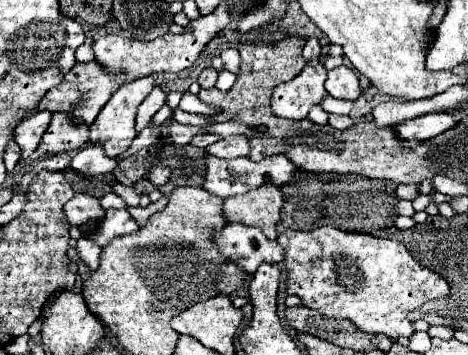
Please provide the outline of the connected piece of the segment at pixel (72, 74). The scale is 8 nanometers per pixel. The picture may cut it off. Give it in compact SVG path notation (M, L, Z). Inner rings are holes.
M77 63L63 79L63 83L55 89L51 89L43 101L39 101L37 109L39 111L63 111L63 113L71 113L75 117L83 117L87 125L91 125L95 121L95 117L99 115L99 111L103 109L103 105L109 101L109 97L123 85L125 75L117 73L117 75L109 75L99 63Z

